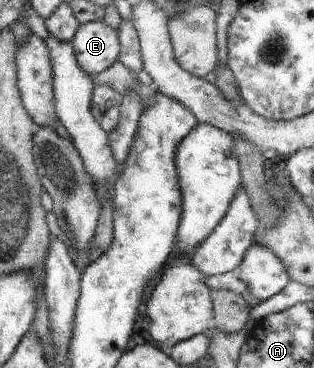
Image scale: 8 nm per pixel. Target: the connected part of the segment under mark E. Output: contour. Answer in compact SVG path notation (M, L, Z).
M102 21L80 24L71 43L80 67L89 76L114 66L119 58L118 37Z

